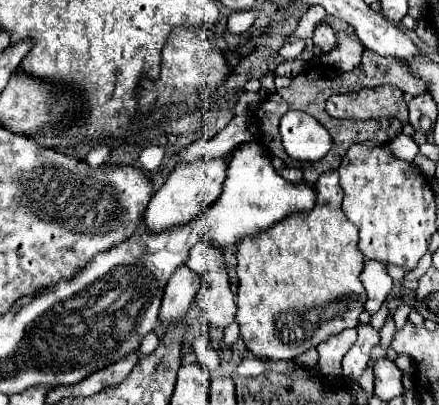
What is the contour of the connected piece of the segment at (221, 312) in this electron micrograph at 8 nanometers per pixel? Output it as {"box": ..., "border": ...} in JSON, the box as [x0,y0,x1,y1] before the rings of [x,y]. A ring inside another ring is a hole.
{"box":[186,243,236,329],"border":[[[198,243],[186,261],[190,269],[196,269],[202,277],[202,287],[196,295],[198,307],[212,323],[214,329],[226,329],[234,321],[236,301],[228,285],[224,251],[208,243]]]}

